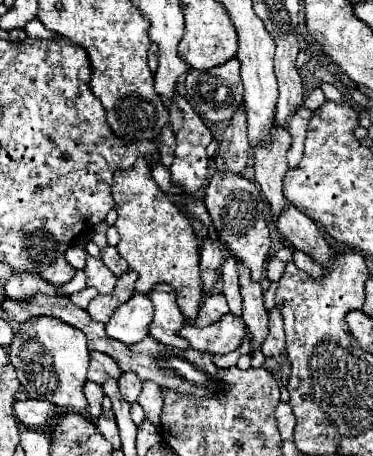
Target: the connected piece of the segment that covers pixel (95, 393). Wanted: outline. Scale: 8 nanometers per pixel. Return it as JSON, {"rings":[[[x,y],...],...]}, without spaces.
{"rings":[[[87,381],[83,393],[85,393],[87,401],[89,401],[89,415],[91,415],[93,419],[97,419],[99,413],[101,413],[101,399],[103,399],[101,385],[97,385],[97,383],[93,383],[93,381]]]}

